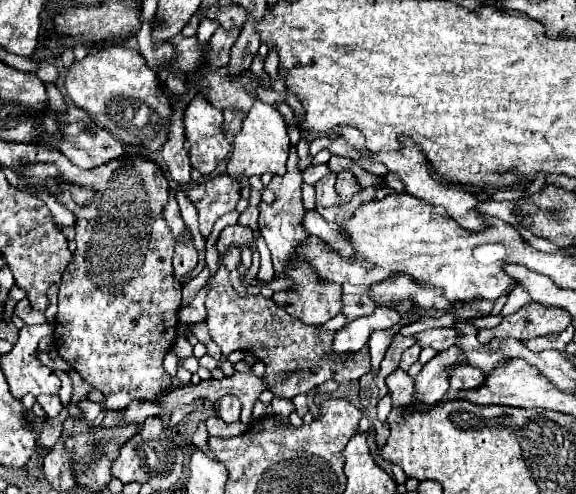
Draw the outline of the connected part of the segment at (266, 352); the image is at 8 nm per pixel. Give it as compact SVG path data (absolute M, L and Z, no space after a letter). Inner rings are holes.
M226 267L218 269L218 273L210 279L208 287L210 289L206 297L206 325L212 339L222 347L224 355L230 355L232 351L244 351L264 361L264 379L274 395L292 399L298 393L308 393L324 381L332 379L338 383L348 383L360 379L370 371L370 355L366 349L354 353L348 361L332 361L332 331L320 333L318 327L306 327L300 319L288 315L272 299L238 297L236 289L228 281ZM286 371L292 371L292 375L284 379L282 375Z

